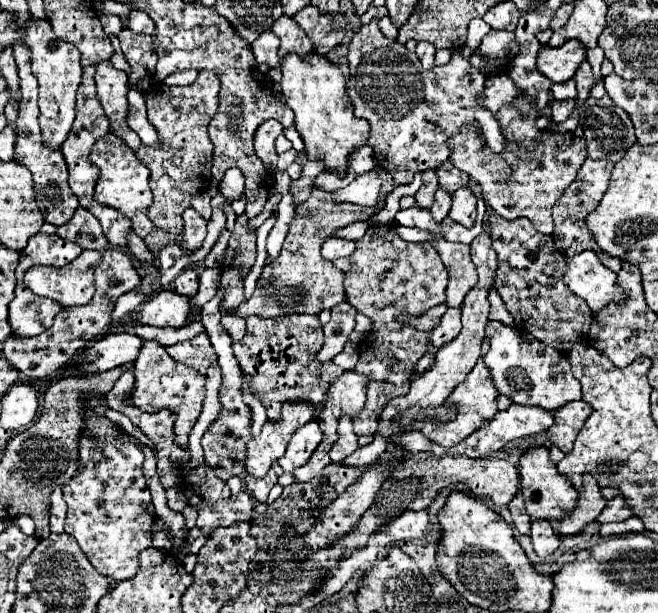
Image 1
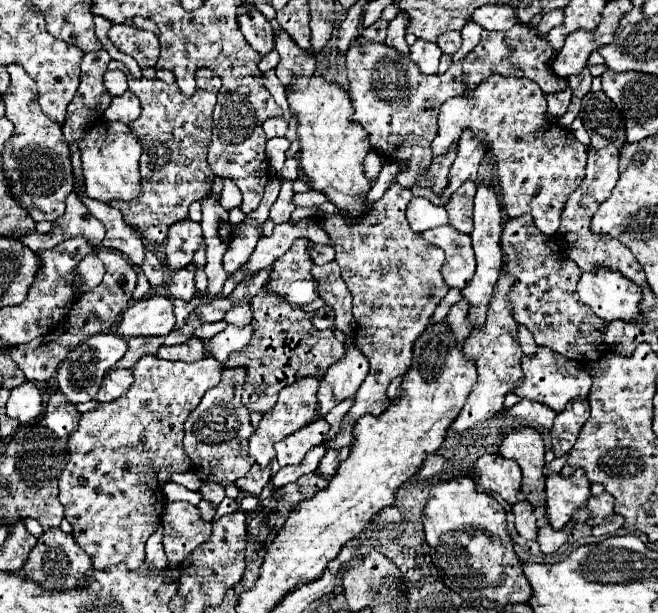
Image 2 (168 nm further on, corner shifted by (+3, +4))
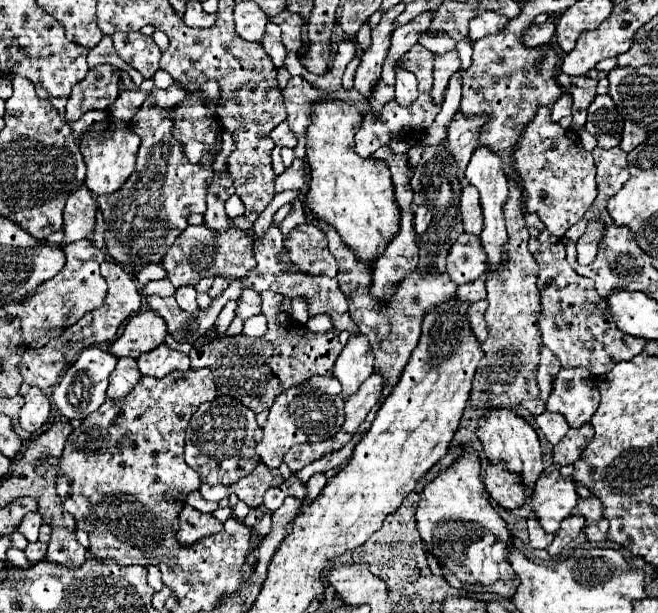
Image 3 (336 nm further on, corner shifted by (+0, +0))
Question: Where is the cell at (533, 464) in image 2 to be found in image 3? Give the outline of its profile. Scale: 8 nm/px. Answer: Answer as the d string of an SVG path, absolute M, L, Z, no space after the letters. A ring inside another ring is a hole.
M483 410L479 418L479 430L477 436L483 444L483 454L491 464L503 462L507 470L513 470L521 474L523 484L527 490L533 490L535 480L543 472L543 452L539 446L537 432L513 410Z

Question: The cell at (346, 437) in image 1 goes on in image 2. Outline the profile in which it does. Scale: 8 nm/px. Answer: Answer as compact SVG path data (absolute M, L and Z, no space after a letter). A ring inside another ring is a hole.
M348 398L348 400L342 400L338 406L334 406L328 414L326 414L326 422L330 424L330 432L328 432L328 440L334 440L334 436L338 434L338 428L340 428L340 422L344 418L344 414L350 410L354 398Z

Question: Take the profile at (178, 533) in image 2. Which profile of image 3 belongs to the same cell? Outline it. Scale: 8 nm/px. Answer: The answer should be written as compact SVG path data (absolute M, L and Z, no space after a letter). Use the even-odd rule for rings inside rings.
M187 504L181 510L179 522L181 522L181 528L177 532L177 540L185 546L189 546L205 536L217 534L223 528L223 524L219 520L215 520L211 514L203 514Z

